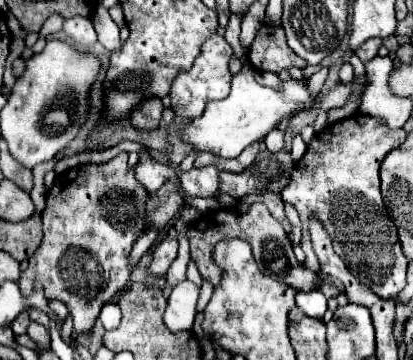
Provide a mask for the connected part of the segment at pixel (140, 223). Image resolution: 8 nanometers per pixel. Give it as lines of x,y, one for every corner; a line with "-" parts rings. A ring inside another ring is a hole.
125,152
119,154
119,156
115,156
113,160
109,160
105,164
83,164
83,166
75,166
75,168
71,168
67,172
61,172
55,178
53,188
47,192
47,204
45,204
45,210
43,210
43,240
41,240
39,248
35,250
35,254
29,258
29,266
27,266
25,274
23,274
23,278
17,282
19,288
21,288
21,292
23,292
23,296
29,296
33,292
33,284
39,282
43,286
45,298
57,298
57,300
65,302
65,306
73,314
73,326
75,326
77,334
89,332
91,326
95,324
95,318
99,316
99,310
103,308
103,304
109,302
121,288
125,288
125,284
131,280
131,274
135,272
135,266
129,264
129,256
131,256
131,248
135,246
135,240
149,228
149,224
147,224
147,200
149,200
149,192
135,178
135,168
129,168

